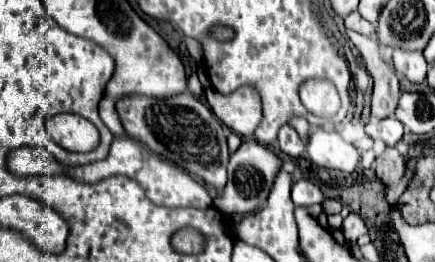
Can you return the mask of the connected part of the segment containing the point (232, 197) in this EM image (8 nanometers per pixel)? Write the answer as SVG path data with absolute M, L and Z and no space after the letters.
M253 138L243 140L239 150L231 154L229 160L229 182L219 198L215 198L215 208L223 214L249 214L259 210L269 196L269 190L275 182L275 174L279 174L281 164L277 162L277 156L263 144L255 142Z

